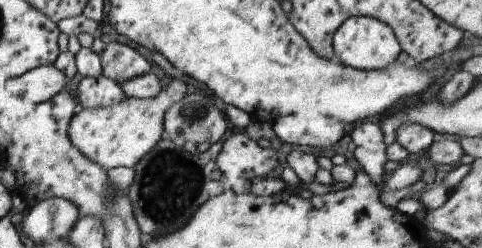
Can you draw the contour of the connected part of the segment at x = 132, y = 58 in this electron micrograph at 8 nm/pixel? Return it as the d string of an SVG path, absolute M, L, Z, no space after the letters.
M110 41L100 53L102 74L115 82L149 73L151 64L137 50L119 41Z

